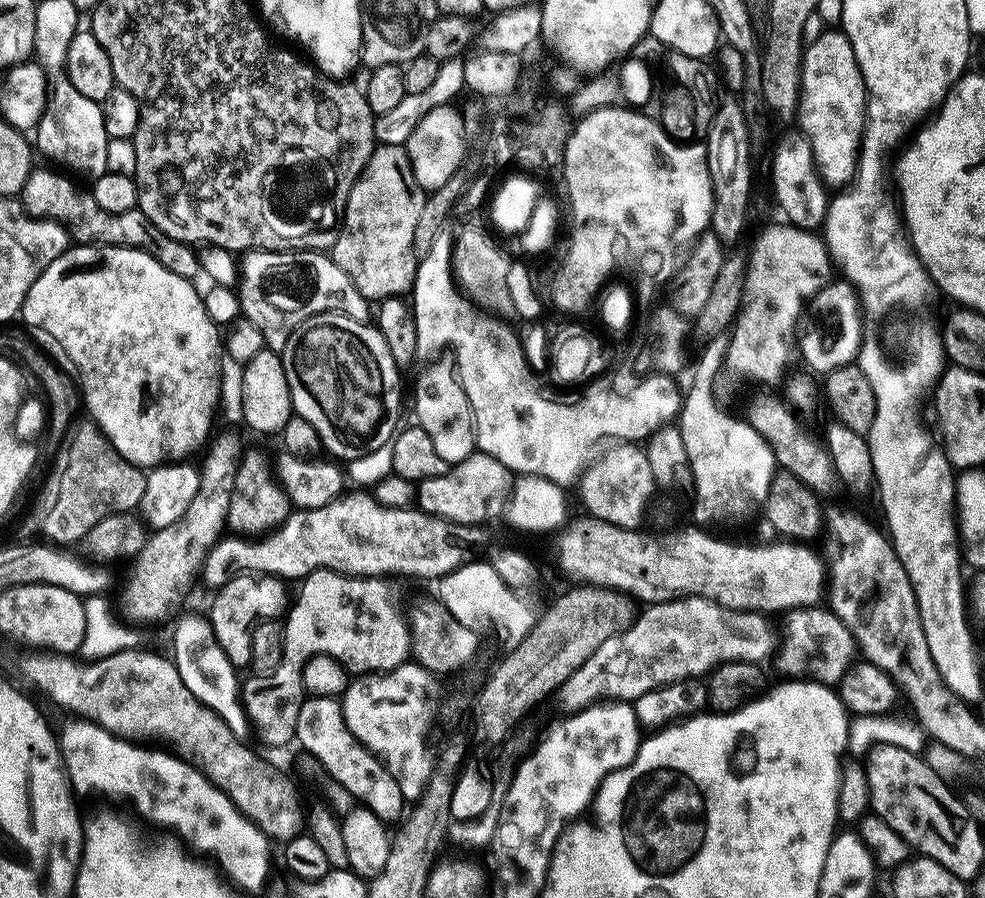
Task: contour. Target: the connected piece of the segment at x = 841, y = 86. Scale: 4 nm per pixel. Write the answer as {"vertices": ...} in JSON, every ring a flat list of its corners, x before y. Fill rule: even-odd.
{"vertices":[[825,30,804,49,804,57,800,63,799,120,799,131,810,142,812,157,816,163,816,170,820,173,820,179,828,186,847,185,855,177,856,162,862,147,866,123,866,93,862,70,858,70,858,62,854,58,854,46,850,46,850,38,846,38,843,30,836,30,836,32]]}

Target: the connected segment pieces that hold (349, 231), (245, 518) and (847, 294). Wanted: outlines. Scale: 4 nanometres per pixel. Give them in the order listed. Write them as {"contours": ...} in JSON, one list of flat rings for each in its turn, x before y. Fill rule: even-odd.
{"contours":[[[376,166,363,168,360,179,350,190,342,223,335,233,336,241,330,249,332,261,346,270,350,282,354,282,369,302,379,302,391,296,403,297,413,289,418,263,416,251,412,249,414,226,418,226,414,220,394,220,392,212,388,212,388,204,380,204]],[[252,448,249,452,247,449,240,457,240,465,236,467,227,527,235,535,259,538,285,524,293,511,292,499,280,485,273,457,268,457,260,448]],[[837,279,808,301,798,332,799,355,800,352,804,355,805,362,809,364,807,367,813,373,832,372,835,368,853,363,859,357,865,343,864,328,866,324,862,319,862,305,856,289,847,280]]]}

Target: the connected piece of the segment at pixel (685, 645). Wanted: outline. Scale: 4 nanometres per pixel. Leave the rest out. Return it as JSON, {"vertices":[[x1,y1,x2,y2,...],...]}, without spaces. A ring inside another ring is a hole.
{"vertices":[[688,596,668,603,645,607,639,616,618,635,612,635,583,663,578,671,564,683,558,698,567,711,580,711,594,703,631,703,650,690,660,689,670,682,697,679,707,675,720,664,728,662,765,663,765,659,777,649,778,638,763,613,736,611,722,607,710,599]]}

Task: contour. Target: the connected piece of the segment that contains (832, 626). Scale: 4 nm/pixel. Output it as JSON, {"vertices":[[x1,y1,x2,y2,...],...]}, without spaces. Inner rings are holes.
{"vertices":[[822,606,793,608,787,613,786,619,788,621,784,624,784,632,788,637,782,640,785,677,807,678,829,686,839,685,852,667,858,652,856,639,848,627,833,612]]}

